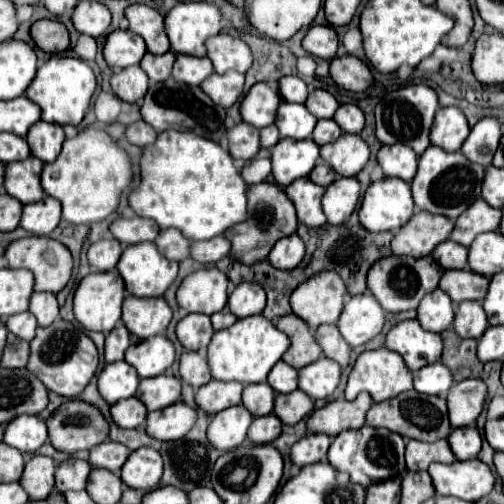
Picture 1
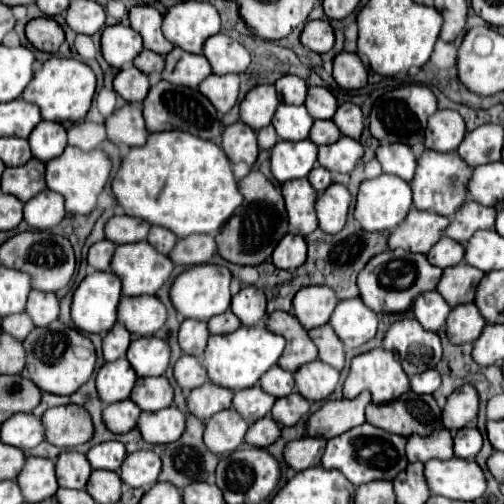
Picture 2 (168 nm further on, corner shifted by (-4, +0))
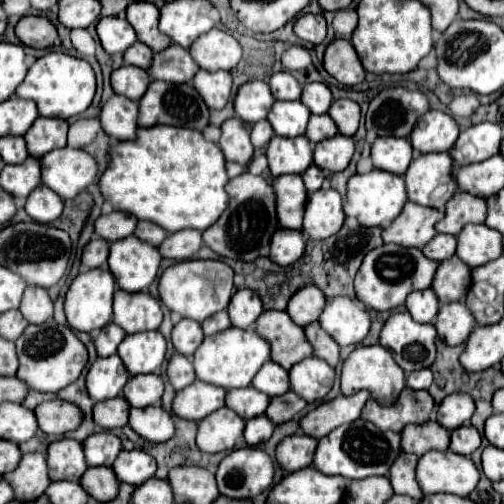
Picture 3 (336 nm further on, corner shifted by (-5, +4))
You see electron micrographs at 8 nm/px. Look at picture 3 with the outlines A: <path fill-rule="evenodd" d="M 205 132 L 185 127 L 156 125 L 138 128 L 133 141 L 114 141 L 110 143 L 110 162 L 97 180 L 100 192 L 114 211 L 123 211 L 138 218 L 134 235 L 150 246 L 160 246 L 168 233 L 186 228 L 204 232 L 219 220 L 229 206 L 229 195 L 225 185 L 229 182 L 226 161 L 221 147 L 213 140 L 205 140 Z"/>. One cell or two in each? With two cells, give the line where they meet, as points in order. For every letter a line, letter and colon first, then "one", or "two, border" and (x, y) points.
A: two, border (138, 221), (142, 219), (153, 221), (168, 232)

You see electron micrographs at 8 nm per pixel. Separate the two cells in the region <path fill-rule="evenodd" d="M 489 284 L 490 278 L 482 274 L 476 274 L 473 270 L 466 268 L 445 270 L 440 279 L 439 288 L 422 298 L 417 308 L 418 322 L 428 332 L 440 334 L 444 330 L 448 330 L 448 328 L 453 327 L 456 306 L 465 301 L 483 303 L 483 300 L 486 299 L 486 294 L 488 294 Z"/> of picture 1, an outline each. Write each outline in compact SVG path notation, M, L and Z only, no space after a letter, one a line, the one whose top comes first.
M464 268L445 270L439 287L452 299L453 305L457 306L465 301L483 303L489 284L490 278Z
M439 287L422 298L417 308L417 319L424 330L440 334L453 327L455 309L452 299Z

